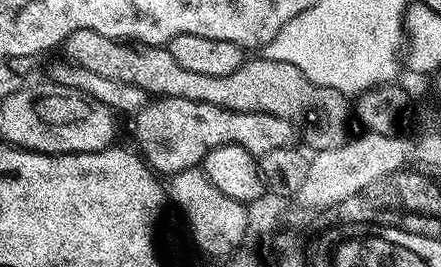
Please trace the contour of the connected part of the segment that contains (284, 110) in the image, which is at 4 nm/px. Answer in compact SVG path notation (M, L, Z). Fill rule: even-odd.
M76 30L66 40L64 51L73 63L104 78L132 82L132 86L140 86L140 90L154 98L188 98L192 102L204 102L233 112L263 112L279 116L295 128L300 140L302 136L303 145L311 144L314 150L334 148L338 144L345 144L348 139L346 123L352 120L351 101L342 92L312 82L300 74L292 62L246 58L239 68L232 70L232 74L200 74L184 70L184 66L172 58L169 47L156 44L135 46L96 34L96 30Z

